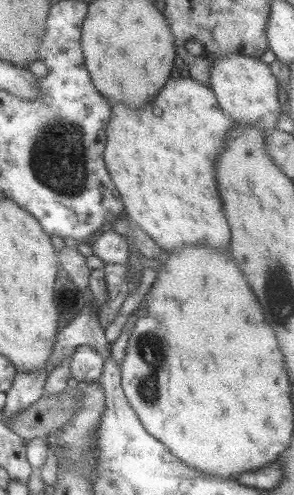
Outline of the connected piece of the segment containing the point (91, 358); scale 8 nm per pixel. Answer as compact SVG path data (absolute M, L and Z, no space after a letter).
M80 345L69 357L70 375L78 382L96 382L103 369L103 360L92 347Z

